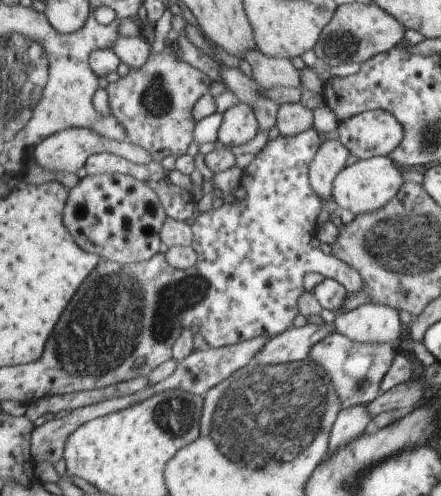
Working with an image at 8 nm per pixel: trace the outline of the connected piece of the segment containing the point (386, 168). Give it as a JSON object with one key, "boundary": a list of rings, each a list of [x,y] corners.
{"boundary":[[[377,156],[366,160],[351,160],[335,177],[332,187],[332,206],[340,210],[349,209],[356,216],[371,213],[389,204],[403,185],[401,173],[395,169],[393,159],[388,156]]]}

